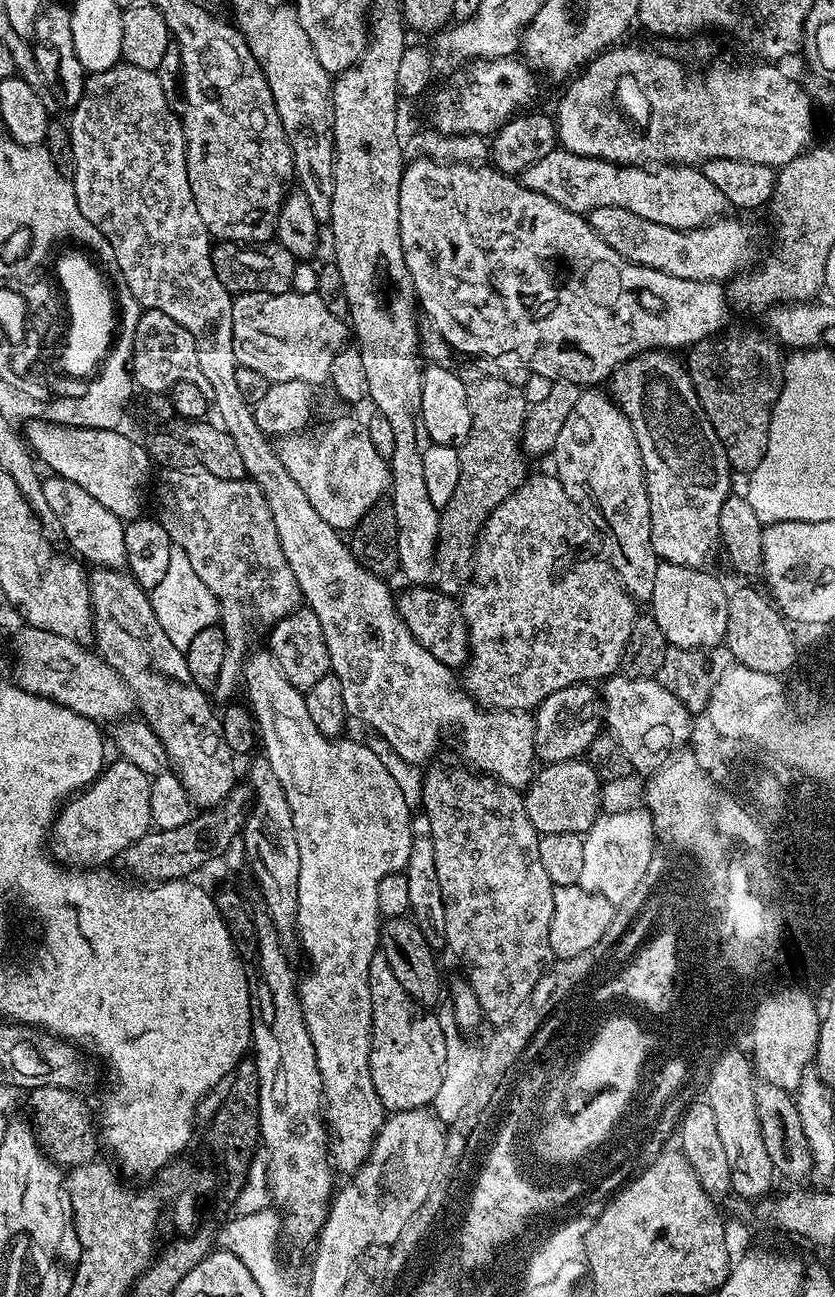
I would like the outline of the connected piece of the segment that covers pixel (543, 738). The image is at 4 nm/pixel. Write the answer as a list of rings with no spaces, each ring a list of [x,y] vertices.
[[[591,683],[571,684],[562,690],[554,690],[550,698],[546,698],[534,709],[536,721],[536,755],[545,765],[557,764],[563,760],[575,760],[587,753],[590,742],[602,732],[602,696],[596,692]]]

